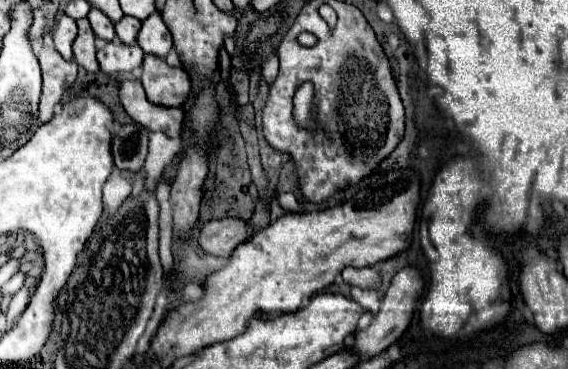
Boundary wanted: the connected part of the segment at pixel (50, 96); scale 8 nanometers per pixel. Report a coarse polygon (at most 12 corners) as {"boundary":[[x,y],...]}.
{"boundary":[[42,45],[38,119],[46,123],[66,87],[76,81],[76,61]]}

